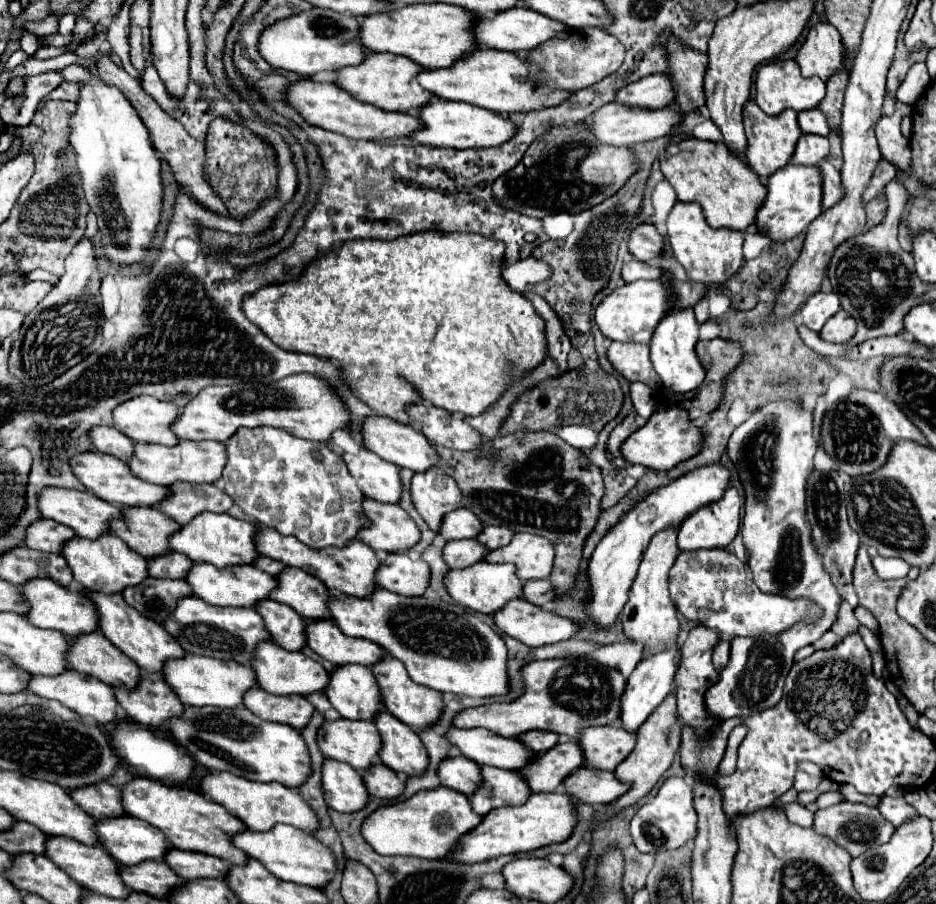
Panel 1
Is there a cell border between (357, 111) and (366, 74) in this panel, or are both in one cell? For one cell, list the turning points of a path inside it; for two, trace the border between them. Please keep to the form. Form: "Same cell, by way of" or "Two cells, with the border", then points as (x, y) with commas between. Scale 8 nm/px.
Two cells, with the border (337, 83), (340, 88), (345, 88), (352, 96), (357, 97), (358, 100), (374, 104), (374, 106), (386, 110), (386, 112), (416, 114)

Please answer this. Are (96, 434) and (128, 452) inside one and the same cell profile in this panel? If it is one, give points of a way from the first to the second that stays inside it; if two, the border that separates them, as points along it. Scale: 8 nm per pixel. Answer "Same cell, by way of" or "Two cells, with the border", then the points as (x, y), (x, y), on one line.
Same cell, by way of (112, 439)

